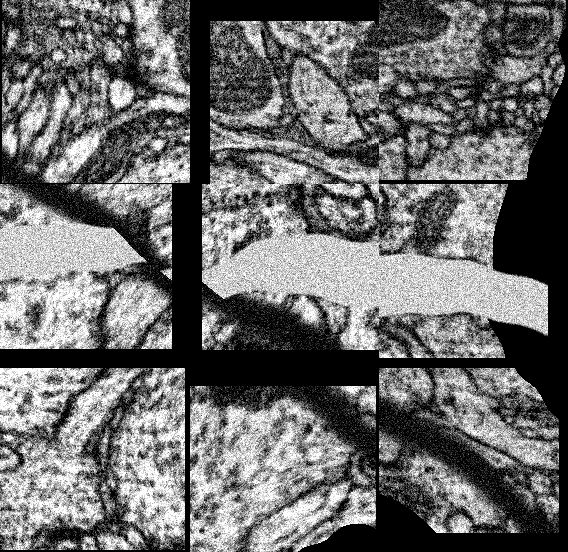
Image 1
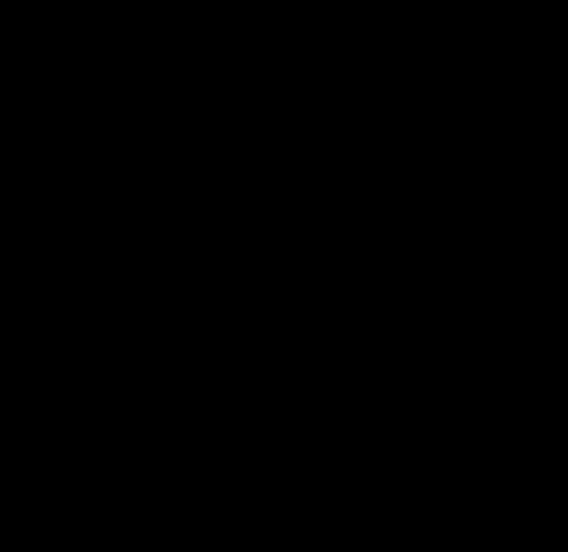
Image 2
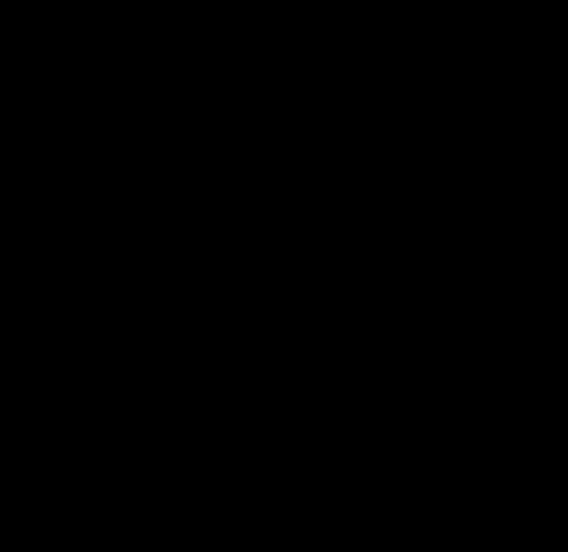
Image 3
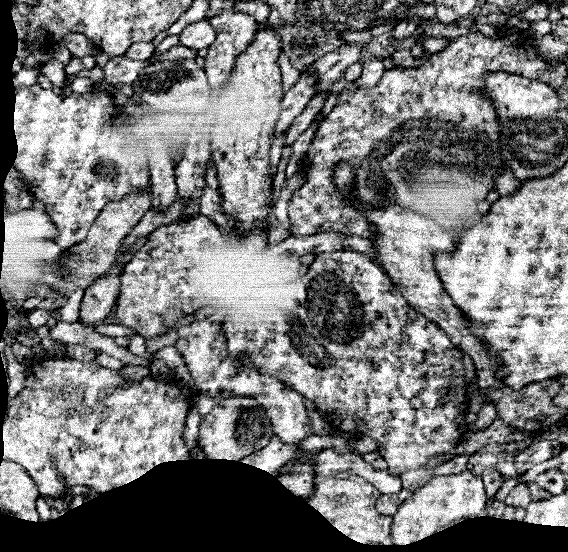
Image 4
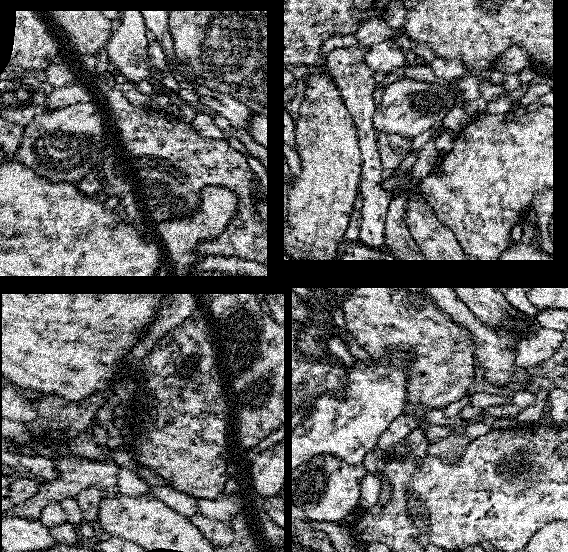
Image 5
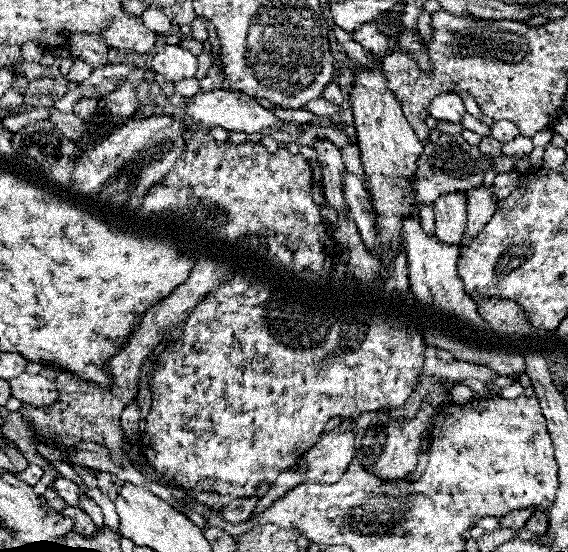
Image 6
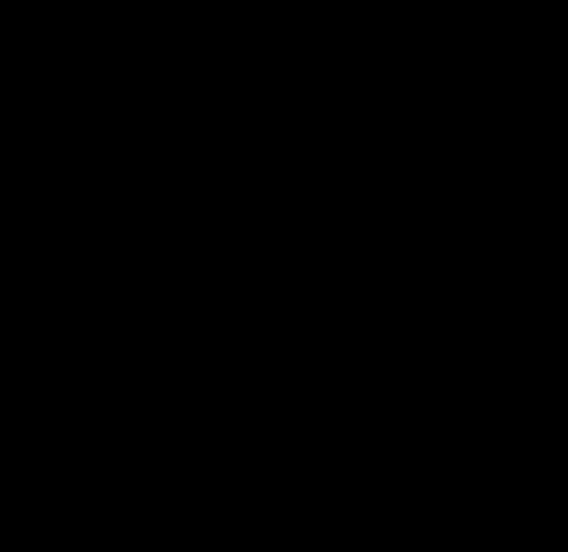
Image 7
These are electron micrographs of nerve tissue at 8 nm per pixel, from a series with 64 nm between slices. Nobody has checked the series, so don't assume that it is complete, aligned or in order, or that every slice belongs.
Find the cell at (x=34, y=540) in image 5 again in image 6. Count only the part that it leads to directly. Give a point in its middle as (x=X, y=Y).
(x=16, y=504)

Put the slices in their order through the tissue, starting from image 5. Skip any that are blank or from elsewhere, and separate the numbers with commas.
5, 4, 6, 1

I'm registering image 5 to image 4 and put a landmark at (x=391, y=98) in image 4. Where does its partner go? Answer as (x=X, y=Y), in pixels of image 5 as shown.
(x=182, y=141)

